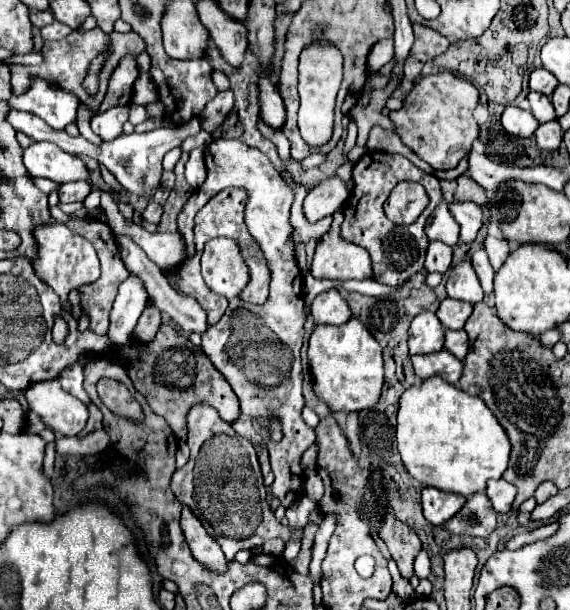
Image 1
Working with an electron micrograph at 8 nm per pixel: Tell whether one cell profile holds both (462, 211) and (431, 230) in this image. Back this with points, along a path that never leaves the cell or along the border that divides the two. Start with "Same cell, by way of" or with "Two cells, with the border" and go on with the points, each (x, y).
Two cells, with the border (447, 204), (450, 214), (452, 214), (454, 220), (456, 220), (456, 222), (458, 222), (458, 224), (460, 225), (460, 244)

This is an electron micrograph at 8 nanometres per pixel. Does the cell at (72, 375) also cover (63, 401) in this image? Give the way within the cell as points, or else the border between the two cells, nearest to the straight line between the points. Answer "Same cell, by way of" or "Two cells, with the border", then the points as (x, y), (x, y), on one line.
Two cells, with the border (57, 379), (64, 390), (67, 390), (72, 396), (88, 405)

